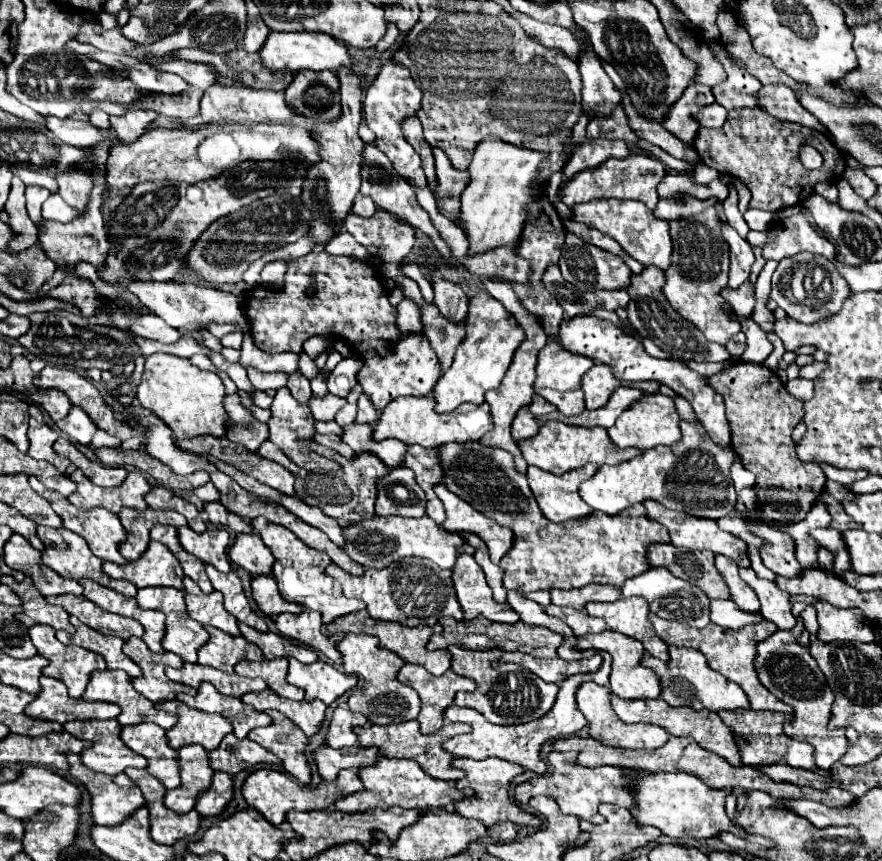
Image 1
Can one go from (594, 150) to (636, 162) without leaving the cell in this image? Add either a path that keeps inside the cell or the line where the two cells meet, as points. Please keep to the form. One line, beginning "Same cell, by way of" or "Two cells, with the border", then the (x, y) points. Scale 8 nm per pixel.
Two cells, with the border (563, 185), (567, 184), (581, 171), (596, 169), (612, 158), (624, 159), (634, 150)

